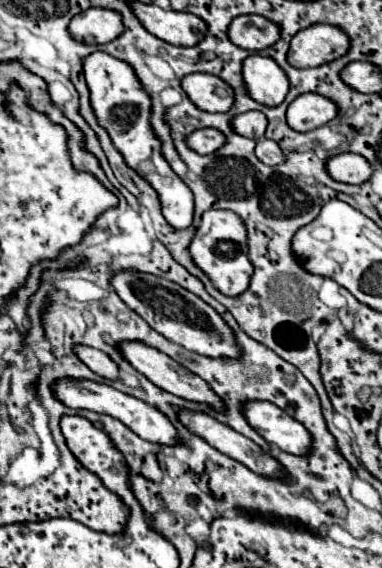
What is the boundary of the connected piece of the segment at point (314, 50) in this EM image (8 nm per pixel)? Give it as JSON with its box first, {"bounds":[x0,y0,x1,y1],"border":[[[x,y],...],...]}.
{"bounds":[289,23,351,67],"border":[[[317,23],[295,35],[289,47],[289,63],[295,67],[319,67],[343,57],[351,47],[349,35],[335,27]]]}

